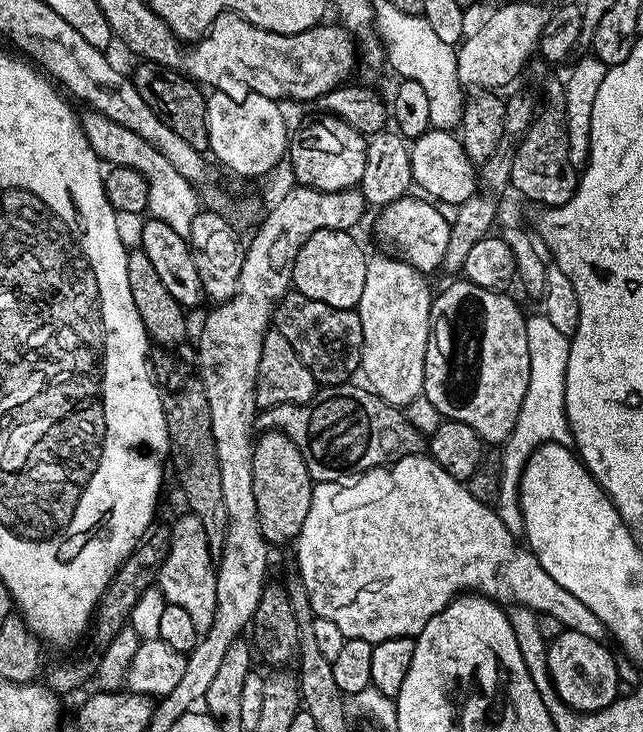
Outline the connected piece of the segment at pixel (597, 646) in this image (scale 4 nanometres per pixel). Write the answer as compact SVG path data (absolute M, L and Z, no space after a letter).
M567 630L550 641L548 674L567 708L573 708L575 712L597 712L618 699L621 691L620 672L616 669L616 660L608 653L606 645L607 643L594 638L586 638L586 634Z

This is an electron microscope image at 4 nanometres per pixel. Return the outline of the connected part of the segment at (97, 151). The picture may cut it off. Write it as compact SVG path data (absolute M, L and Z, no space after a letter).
M88 110L85 113L82 116L84 133L94 154L109 165L130 167L136 170L149 186L147 211L150 213L151 219L166 222L166 226L171 226L178 234L187 238L194 226L194 218L202 211L202 201L196 187L190 182L186 182L186 178L182 178L182 174L178 174L178 169L167 160L166 154L154 150L154 146L150 146L150 142L146 142L146 138L138 138L138 134L134 134L134 130L126 130L126 126L106 118L100 112Z

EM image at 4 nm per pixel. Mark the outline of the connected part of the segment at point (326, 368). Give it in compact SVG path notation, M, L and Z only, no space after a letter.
M290 290L276 304L276 311L272 314L272 324L275 331L282 334L282 338L286 338L286 342L290 342L290 346L294 346L294 354L298 354L298 358L302 358L304 365L310 370L310 374L316 379L317 385L331 386L333 384L342 384L353 379L352 375L360 372L360 359L362 358L362 346L364 339L362 338L362 322L360 321L359 311L350 308L335 308L334 306L326 306L326 302L318 302L314 298L306 298L306 294Z

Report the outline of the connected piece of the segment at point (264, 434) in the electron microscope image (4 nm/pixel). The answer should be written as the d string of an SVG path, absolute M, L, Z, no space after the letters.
M264 430L255 437L252 445L252 469L254 502L258 506L262 534L269 545L291 545L302 530L302 522L306 522L306 514L310 514L310 498L314 487L304 453L285 432Z

